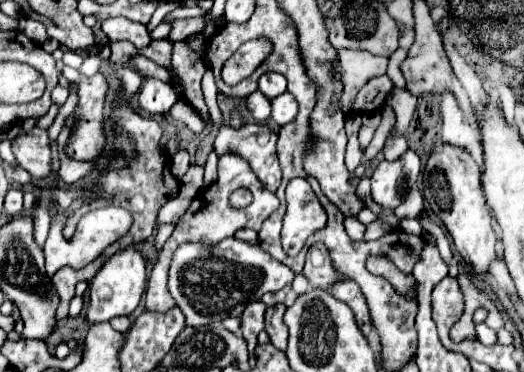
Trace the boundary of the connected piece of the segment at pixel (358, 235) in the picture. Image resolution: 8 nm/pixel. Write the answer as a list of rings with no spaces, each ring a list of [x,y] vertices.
[[[356,216],[344,218],[344,228],[346,228],[346,232],[348,232],[348,236],[350,236],[352,240],[362,240],[364,230],[366,230],[366,226],[364,226]]]

